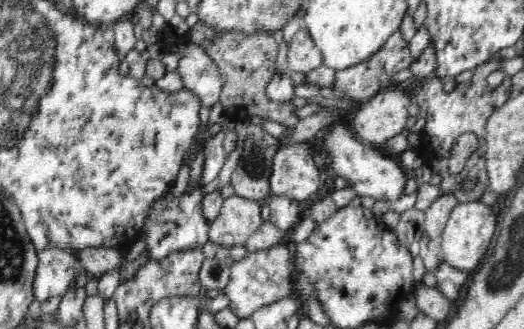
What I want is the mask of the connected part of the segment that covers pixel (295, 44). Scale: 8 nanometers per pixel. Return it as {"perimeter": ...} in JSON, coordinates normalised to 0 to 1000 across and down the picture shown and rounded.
{"perimeter":[[[580,73],[561,106],[550,155],[550,219],[569,219],[588,228],[592,216],[616,198],[616,176],[599,134]]]}

